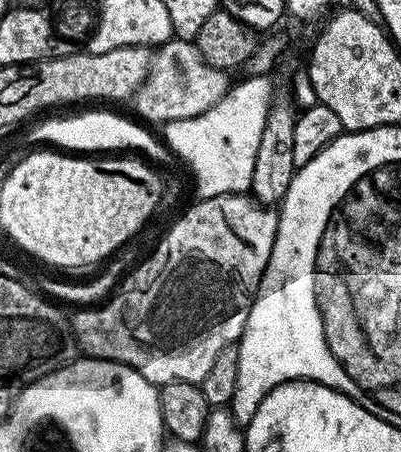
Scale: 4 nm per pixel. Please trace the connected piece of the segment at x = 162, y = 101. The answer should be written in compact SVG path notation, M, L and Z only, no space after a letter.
M173 37L153 54L148 75L134 96L134 104L141 120L149 119L152 123L163 125L206 113L206 109L228 94L229 86L229 76L211 67L202 53L198 53L195 42Z

